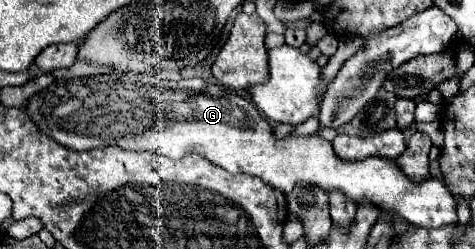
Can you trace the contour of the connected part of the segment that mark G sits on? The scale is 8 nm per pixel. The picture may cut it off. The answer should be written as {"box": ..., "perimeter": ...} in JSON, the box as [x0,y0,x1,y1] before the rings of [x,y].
{"box":[24,72,458,228],"perimeter":[[[112,72],[88,78],[72,78],[72,80],[58,80],[40,94],[34,94],[24,108],[32,120],[58,144],[70,150],[92,150],[98,146],[120,146],[124,150],[152,150],[164,154],[168,158],[182,158],[186,154],[200,154],[206,160],[222,166],[230,174],[252,174],[274,186],[276,190],[290,194],[296,182],[318,184],[326,192],[338,188],[350,200],[370,200],[384,212],[394,212],[400,218],[408,220],[418,228],[440,228],[458,222],[456,216],[456,198],[450,196],[446,184],[436,178],[428,178],[422,182],[412,182],[408,176],[398,170],[398,166],[388,158],[370,156],[358,162],[344,162],[340,160],[332,144],[322,136],[296,136],[296,138],[282,138],[276,140],[272,136],[272,124],[256,110],[256,106],[242,98],[240,94],[220,86],[220,84],[206,84],[202,78],[190,80],[162,80],[150,74],[136,74],[136,72]]]}

